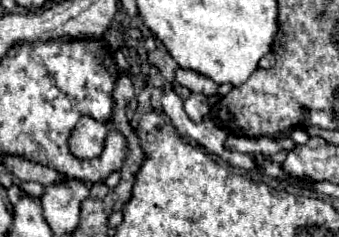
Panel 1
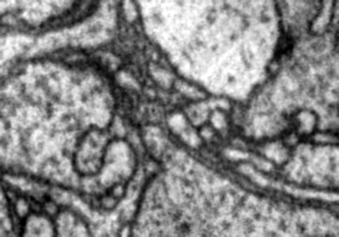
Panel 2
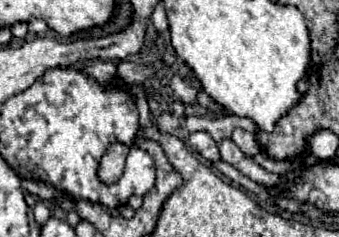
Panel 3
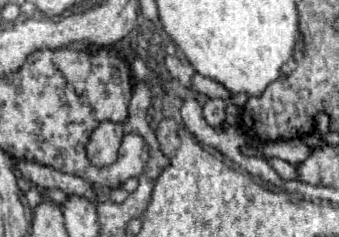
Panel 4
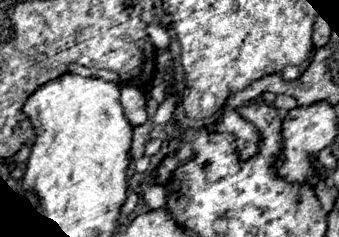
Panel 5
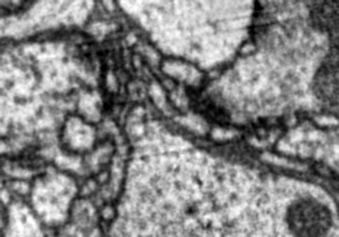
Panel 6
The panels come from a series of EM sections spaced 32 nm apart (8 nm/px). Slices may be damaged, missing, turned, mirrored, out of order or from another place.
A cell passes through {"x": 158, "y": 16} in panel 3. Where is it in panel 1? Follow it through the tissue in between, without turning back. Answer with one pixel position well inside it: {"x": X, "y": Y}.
{"x": 129, "y": 5}

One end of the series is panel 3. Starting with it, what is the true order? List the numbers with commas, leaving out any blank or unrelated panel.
3, 2, 4, 1, 6, 5

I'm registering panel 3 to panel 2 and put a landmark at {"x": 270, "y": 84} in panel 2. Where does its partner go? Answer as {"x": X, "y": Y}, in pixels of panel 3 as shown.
{"x": 295, "y": 105}

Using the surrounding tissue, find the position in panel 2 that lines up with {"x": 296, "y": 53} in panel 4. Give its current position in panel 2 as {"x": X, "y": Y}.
{"x": 279, "y": 54}

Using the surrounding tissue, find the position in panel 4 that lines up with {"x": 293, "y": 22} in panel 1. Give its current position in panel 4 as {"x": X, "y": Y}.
{"x": 313, "y": 30}

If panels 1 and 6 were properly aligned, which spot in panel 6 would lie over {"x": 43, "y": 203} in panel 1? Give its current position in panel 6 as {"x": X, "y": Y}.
{"x": 35, "y": 202}

